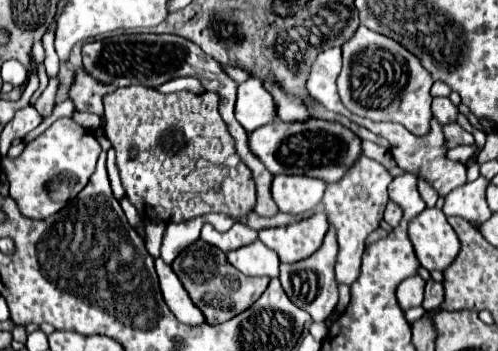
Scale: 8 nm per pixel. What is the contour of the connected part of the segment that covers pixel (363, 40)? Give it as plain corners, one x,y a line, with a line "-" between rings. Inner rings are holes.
359,26
353,38
349,38
341,48
343,48
343,68
337,78
337,92
349,112
369,120
399,122
417,136
425,136
431,132
433,98
429,94
429,88
433,86
433,78
429,78
429,72
421,66
421,62
417,62
417,58
413,58
413,54
409,54
409,50
405,50
399,42
393,42
383,34
367,30
365,26

